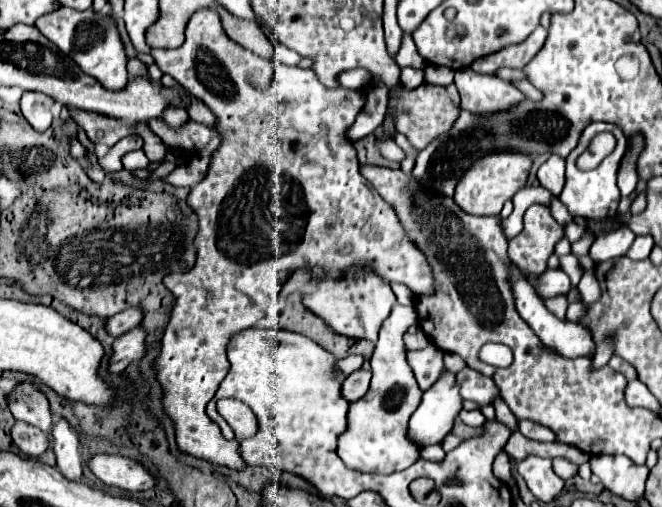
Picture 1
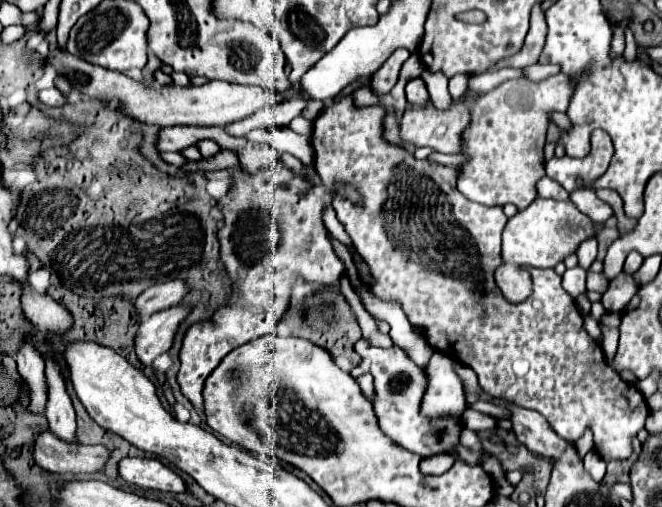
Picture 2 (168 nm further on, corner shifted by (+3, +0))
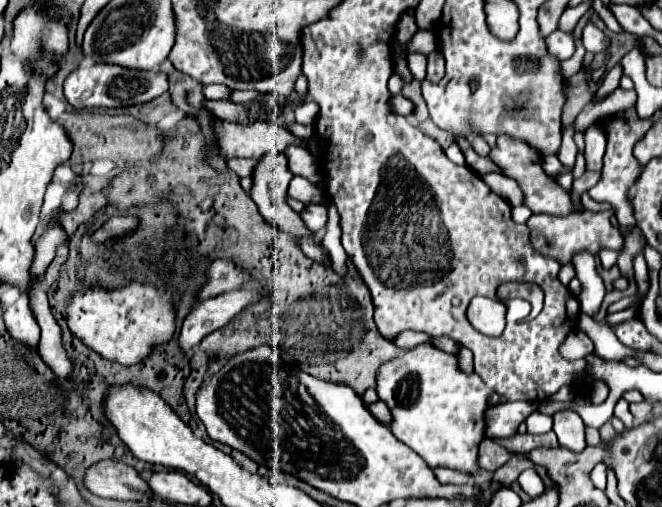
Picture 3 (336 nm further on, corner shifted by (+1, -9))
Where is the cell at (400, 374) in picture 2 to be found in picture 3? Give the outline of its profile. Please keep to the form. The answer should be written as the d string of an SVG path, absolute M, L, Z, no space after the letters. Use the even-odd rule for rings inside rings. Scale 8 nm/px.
M428 343L418 345L416 349L406 351L390 361L384 361L378 367L376 391L378 391L378 397L390 409L390 415L392 415L390 431L394 431L394 437L402 441L406 447L410 447L414 453L422 455L422 459L426 459L426 465L430 469L448 467L448 469L468 473L478 487L488 487L492 483L494 473L478 465L478 445L484 437L484 411L490 407L488 405L490 391L486 389L486 385L476 373L466 375L458 369L456 355L448 355Z

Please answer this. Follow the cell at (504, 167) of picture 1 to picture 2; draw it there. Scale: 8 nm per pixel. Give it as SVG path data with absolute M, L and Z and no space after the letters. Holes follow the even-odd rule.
M556 74L540 82L532 82L526 78L508 80L498 88L478 96L472 102L472 124L464 130L464 154L470 156L470 162L460 166L462 174L458 178L458 190L472 202L484 206L498 206L498 204L516 204L520 210L528 208L536 198L536 182L546 176L544 172L544 144L546 144L546 128L548 128L548 114L550 112L566 112L576 90L576 82L568 74Z

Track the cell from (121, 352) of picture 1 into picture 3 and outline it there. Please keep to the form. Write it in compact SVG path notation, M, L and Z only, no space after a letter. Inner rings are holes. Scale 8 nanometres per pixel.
M236 289L200 301L196 307L190 309L180 327L178 345L182 353L190 355L192 349L202 341L202 337L224 327L236 313L240 313L246 305L254 303L256 299L260 299L260 293Z

